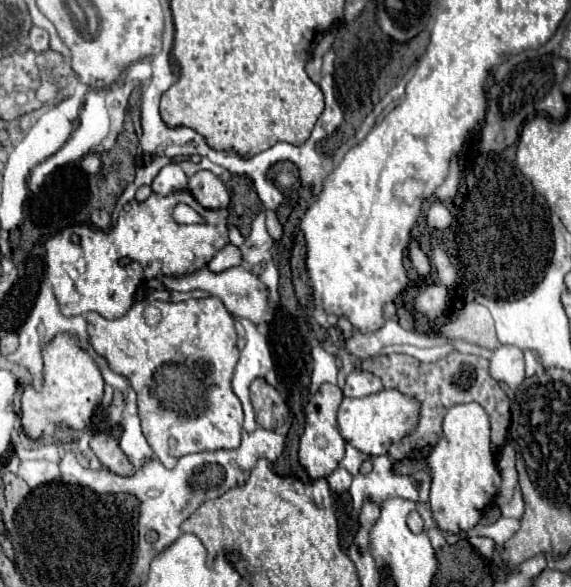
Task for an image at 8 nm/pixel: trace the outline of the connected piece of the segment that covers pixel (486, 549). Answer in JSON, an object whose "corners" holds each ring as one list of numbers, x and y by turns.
{"corners":[[470,535,468,541,470,541,470,545,476,547,476,549,486,557,486,559,492,557,492,551,494,551,494,541,492,541,492,539,482,537,482,535]]}

